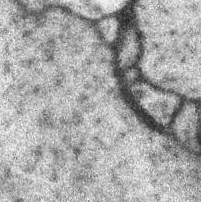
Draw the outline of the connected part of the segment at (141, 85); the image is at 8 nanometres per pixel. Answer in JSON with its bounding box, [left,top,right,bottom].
[129,81,183,127]

